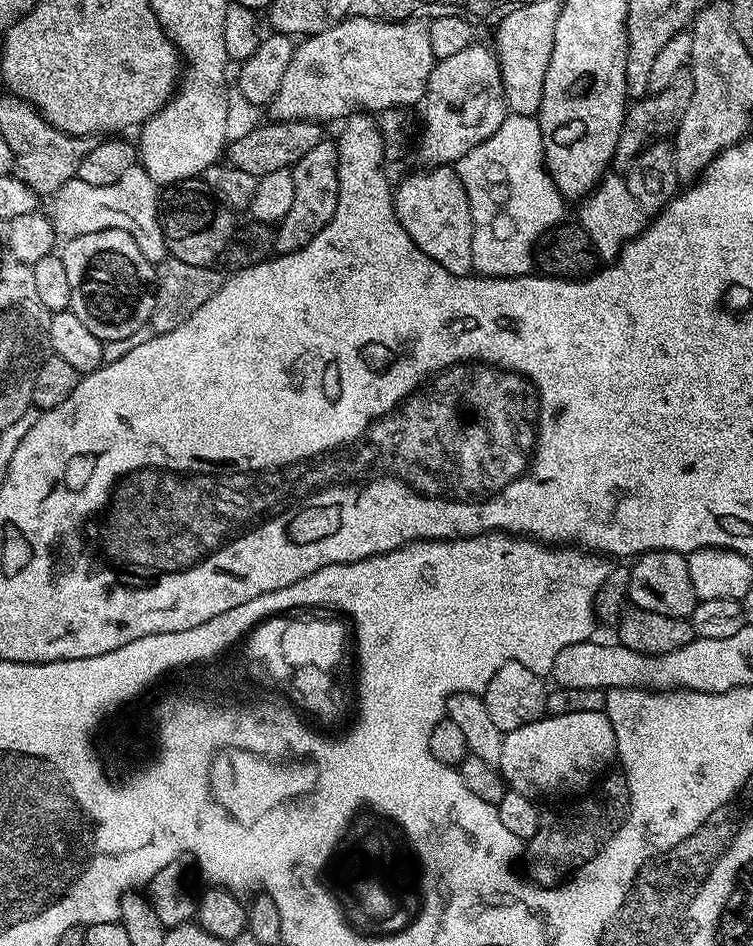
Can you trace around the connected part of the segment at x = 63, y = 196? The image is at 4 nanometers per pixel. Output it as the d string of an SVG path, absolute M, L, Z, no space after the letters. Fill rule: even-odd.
M142 166L126 170L126 174L122 174L122 178L110 186L90 186L90 182L71 180L51 197L52 225L64 238L94 234L98 230L126 230L126 234L138 242L138 250L146 254L149 262L157 265L168 256L168 247L164 241L162 200L156 197L156 192L158 185Z

